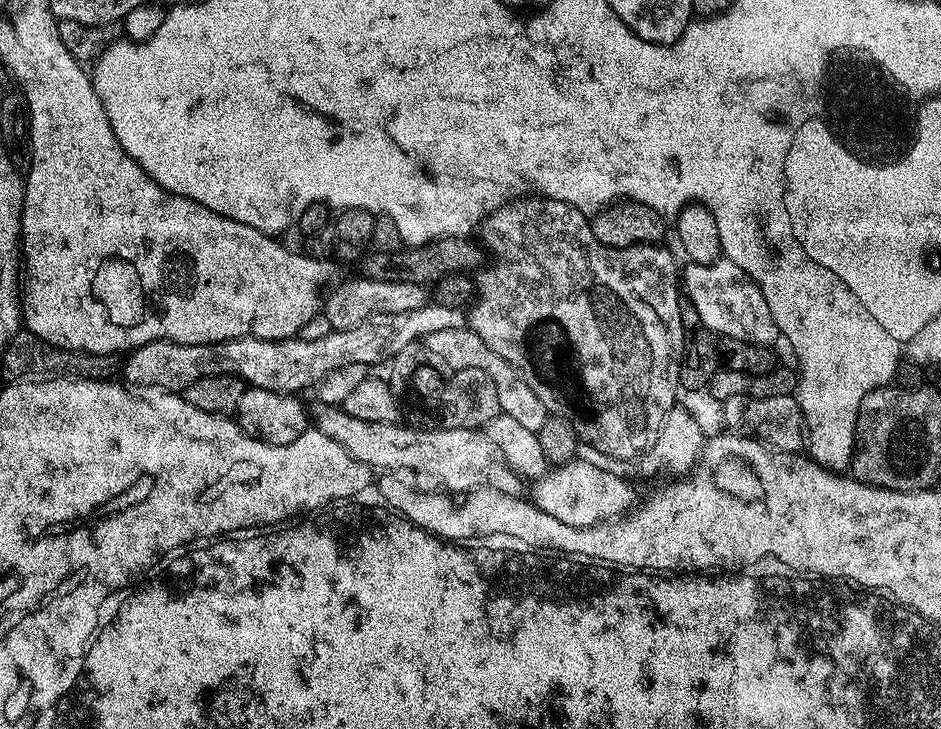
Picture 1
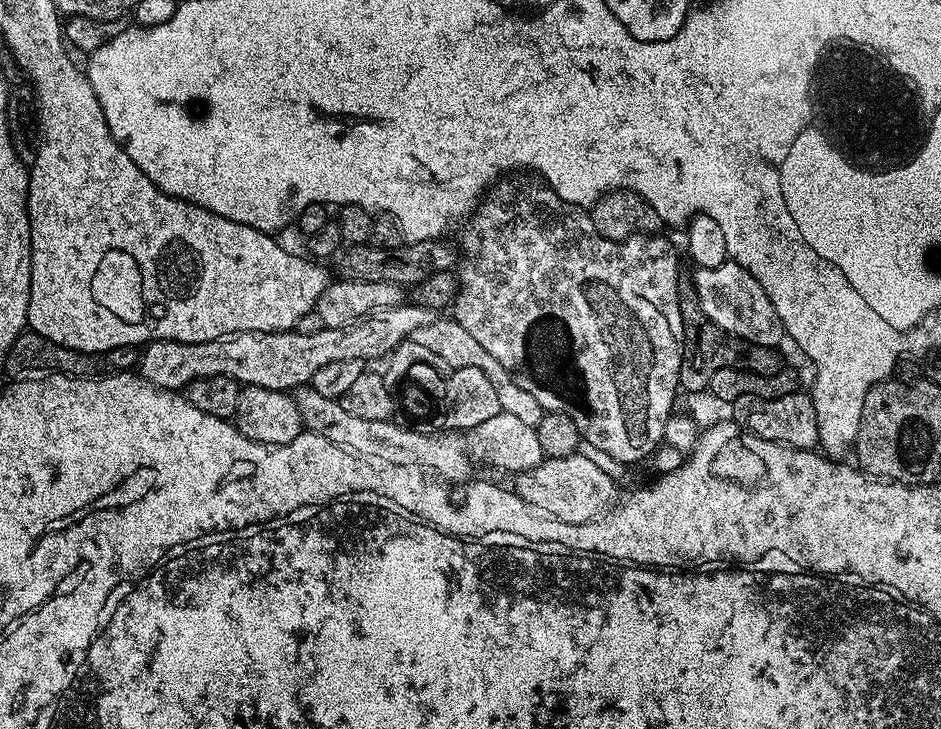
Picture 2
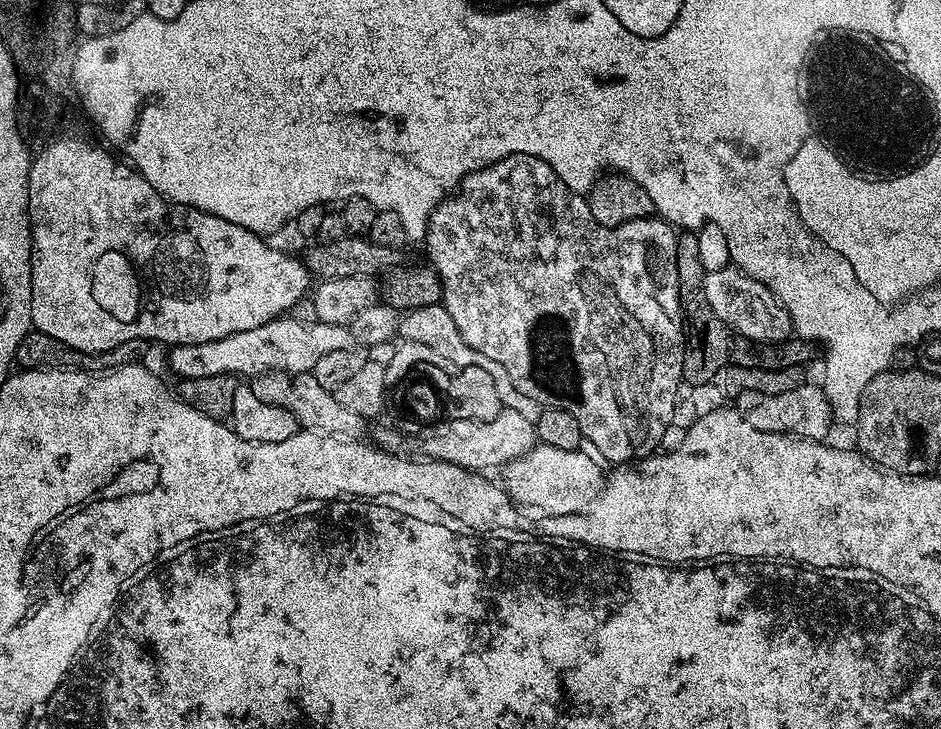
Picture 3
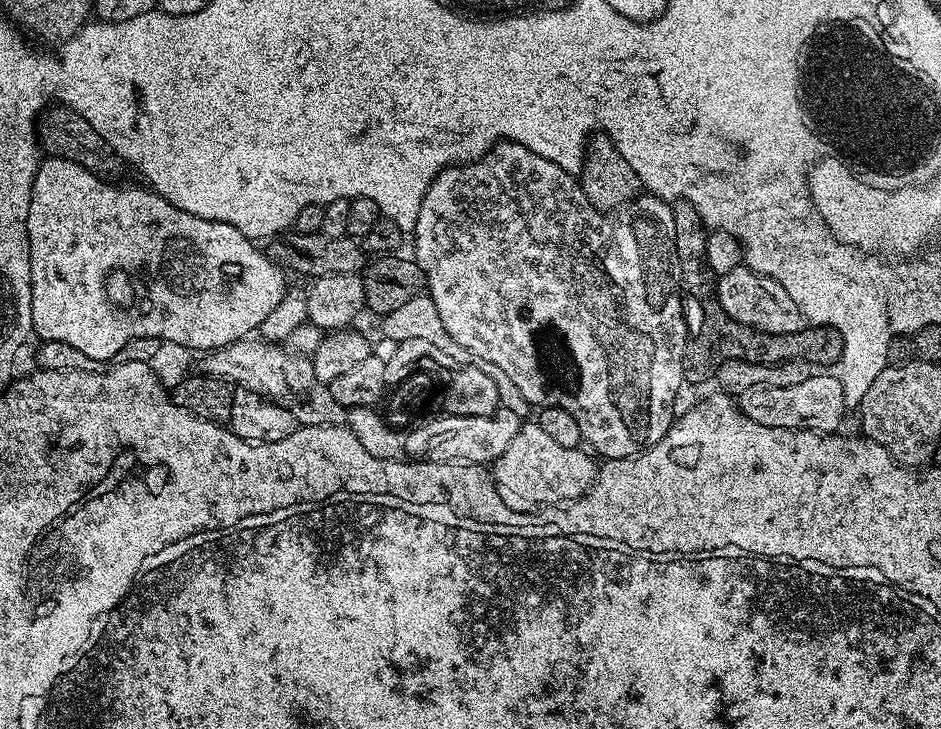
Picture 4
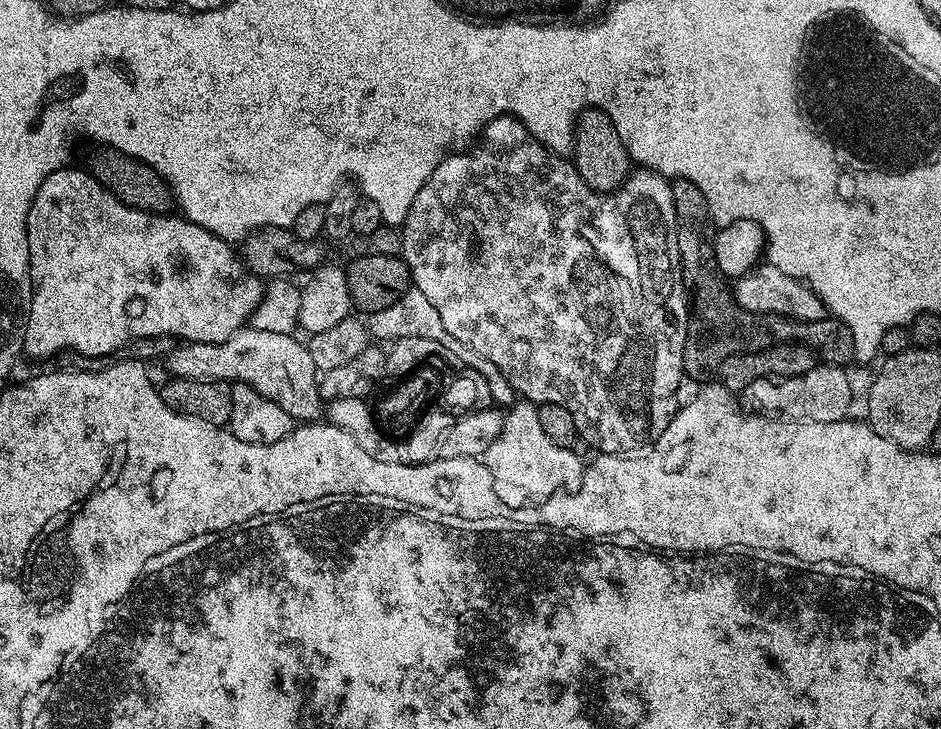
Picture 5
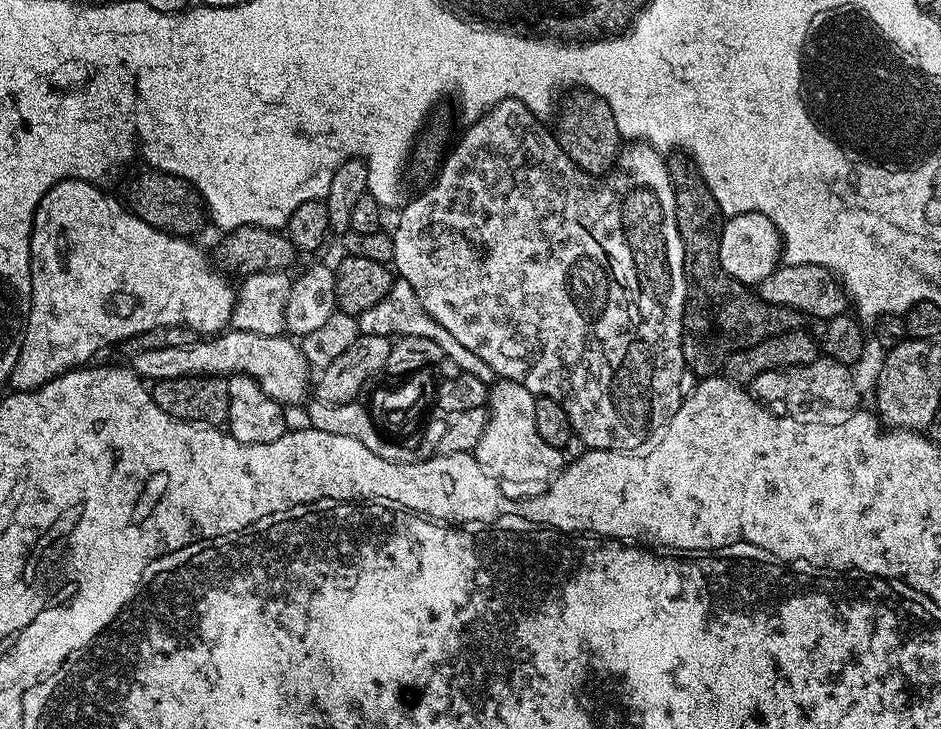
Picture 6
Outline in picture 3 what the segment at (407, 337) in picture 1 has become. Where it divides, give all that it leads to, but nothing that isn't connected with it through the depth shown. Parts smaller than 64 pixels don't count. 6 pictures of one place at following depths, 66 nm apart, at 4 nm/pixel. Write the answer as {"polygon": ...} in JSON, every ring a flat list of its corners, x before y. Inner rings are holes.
{"polygon":[[383,302,373,303,372,307,358,314,347,326,319,322,307,324,304,320,288,319,292,318,271,320,262,326,254,326,254,330,242,330,238,334,230,334,214,342,175,345,169,351,172,353,168,356,168,364,180,380,210,378,214,374,255,378,266,376,270,372,311,372,314,366,318,366,318,358,323,358,334,350,346,350,357,346,372,350,375,344,386,343,398,332,397,309]]}

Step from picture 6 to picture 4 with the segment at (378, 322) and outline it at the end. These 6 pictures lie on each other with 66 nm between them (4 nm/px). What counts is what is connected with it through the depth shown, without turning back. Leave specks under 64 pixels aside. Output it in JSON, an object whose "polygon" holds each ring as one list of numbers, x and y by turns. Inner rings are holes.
{"polygon":[[422,294,418,298,410,298,410,302,406,302,398,310,390,310,390,314,383,316,382,324,384,324,384,336,386,339,392,340,391,342,399,342,406,338,422,338,425,342,438,346,438,350,442,350,442,354,451,358,453,365,463,366,476,363,478,370,484,371,498,385,500,407,514,410,514,414,518,414,521,418,531,417,528,416,531,412,533,415,533,405,529,404,526,398,522,398,522,390,518,390,518,386,514,386,512,379,499,366,494,366,494,362,477,360,473,352,466,350,466,346,458,346,458,342,454,342,454,338,450,338,450,334,446,334,446,326,442,326,442,317,438,314,438,306,434,306,431,296]]}

